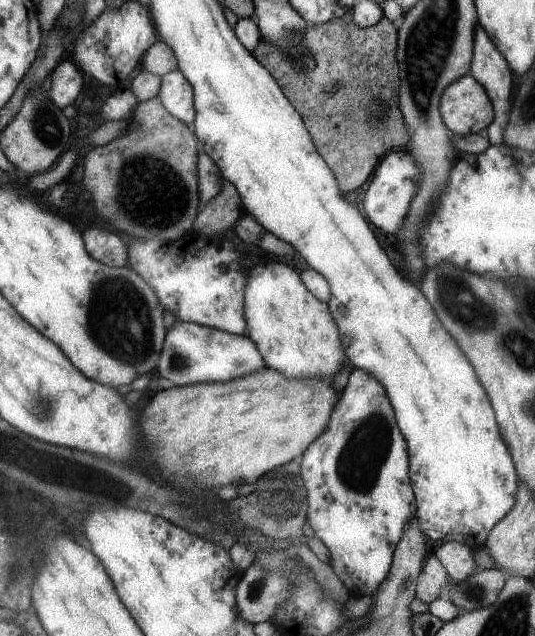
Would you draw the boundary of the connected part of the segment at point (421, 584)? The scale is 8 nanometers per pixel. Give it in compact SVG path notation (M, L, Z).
M432 554L424 561L423 571L418 579L417 598L424 603L432 603L440 597L442 589L450 582L447 568L436 555Z

